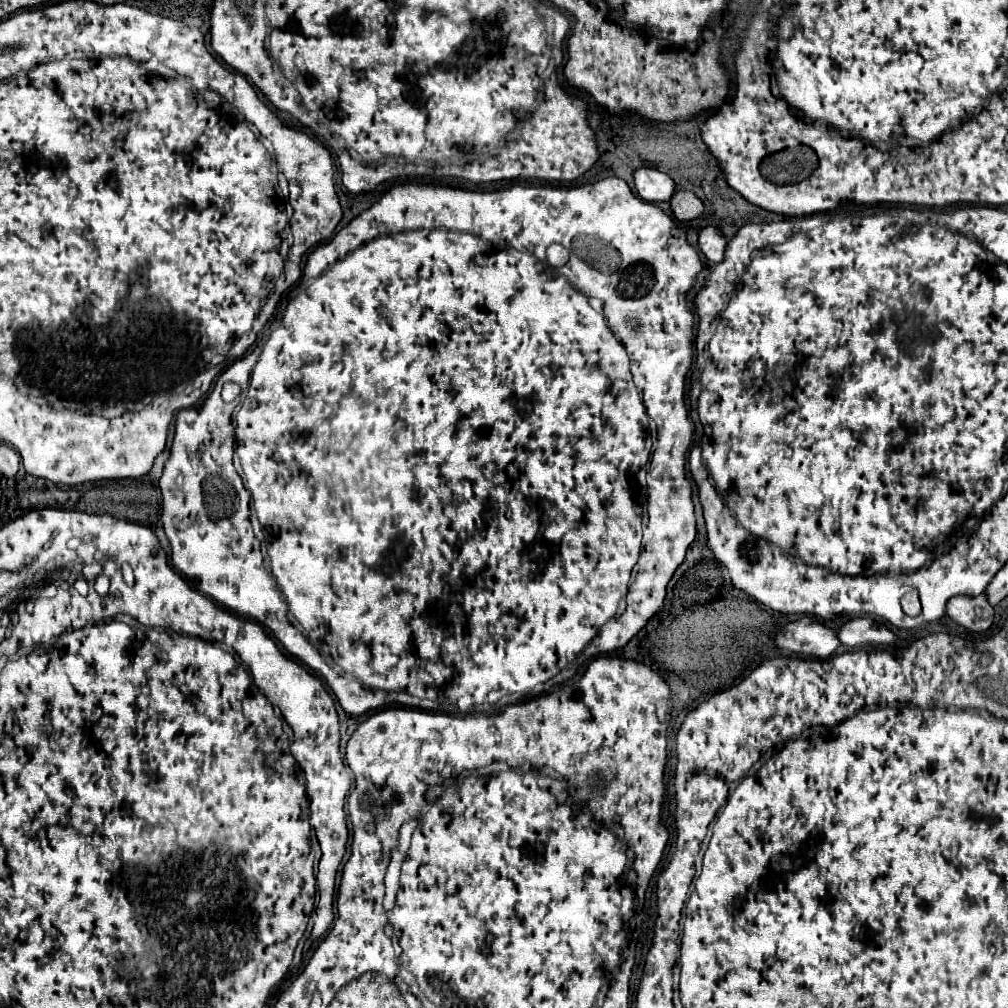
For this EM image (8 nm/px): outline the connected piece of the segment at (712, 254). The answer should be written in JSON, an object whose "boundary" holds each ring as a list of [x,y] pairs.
{"boundary":[[[711,225],[703,227],[699,231],[699,249],[703,251],[703,255],[711,261],[711,263],[719,263],[723,261],[723,253],[725,253],[725,245],[727,239],[723,237],[723,233]]]}

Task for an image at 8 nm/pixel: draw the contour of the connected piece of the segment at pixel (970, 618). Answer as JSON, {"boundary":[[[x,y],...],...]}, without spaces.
{"boundary":[[[985,595],[971,597],[951,597],[947,601],[947,615],[961,627],[973,633],[987,631],[993,623],[993,607],[987,603]]]}

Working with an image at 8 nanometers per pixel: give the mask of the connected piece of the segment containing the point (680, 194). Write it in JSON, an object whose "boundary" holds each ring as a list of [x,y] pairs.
{"boundary":[[[677,191],[669,203],[675,219],[679,221],[689,221],[703,213],[703,203],[699,203],[699,197],[691,195],[689,191]]]}

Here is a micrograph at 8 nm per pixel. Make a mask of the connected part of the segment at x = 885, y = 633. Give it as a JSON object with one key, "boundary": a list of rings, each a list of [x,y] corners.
{"boundary":[[[855,617],[837,629],[837,639],[841,645],[855,649],[865,645],[889,645],[895,641],[895,635],[887,625],[873,621],[871,617]]]}

